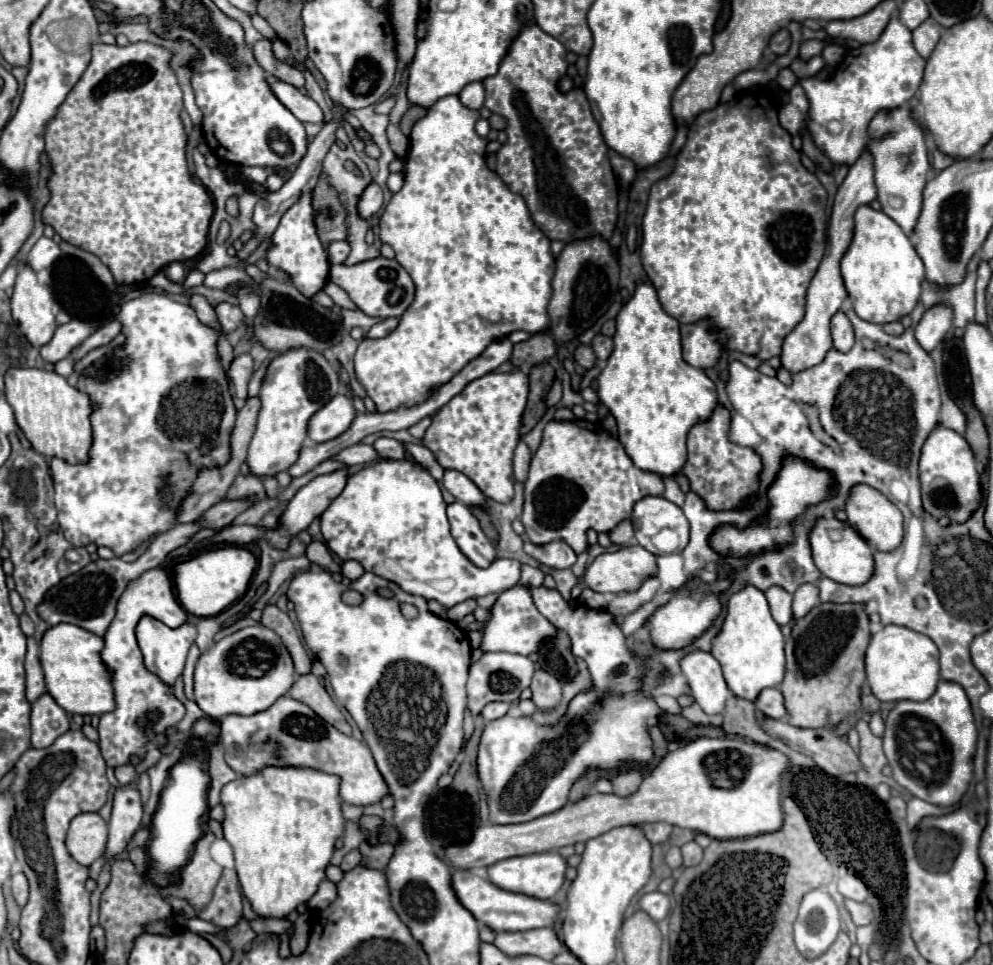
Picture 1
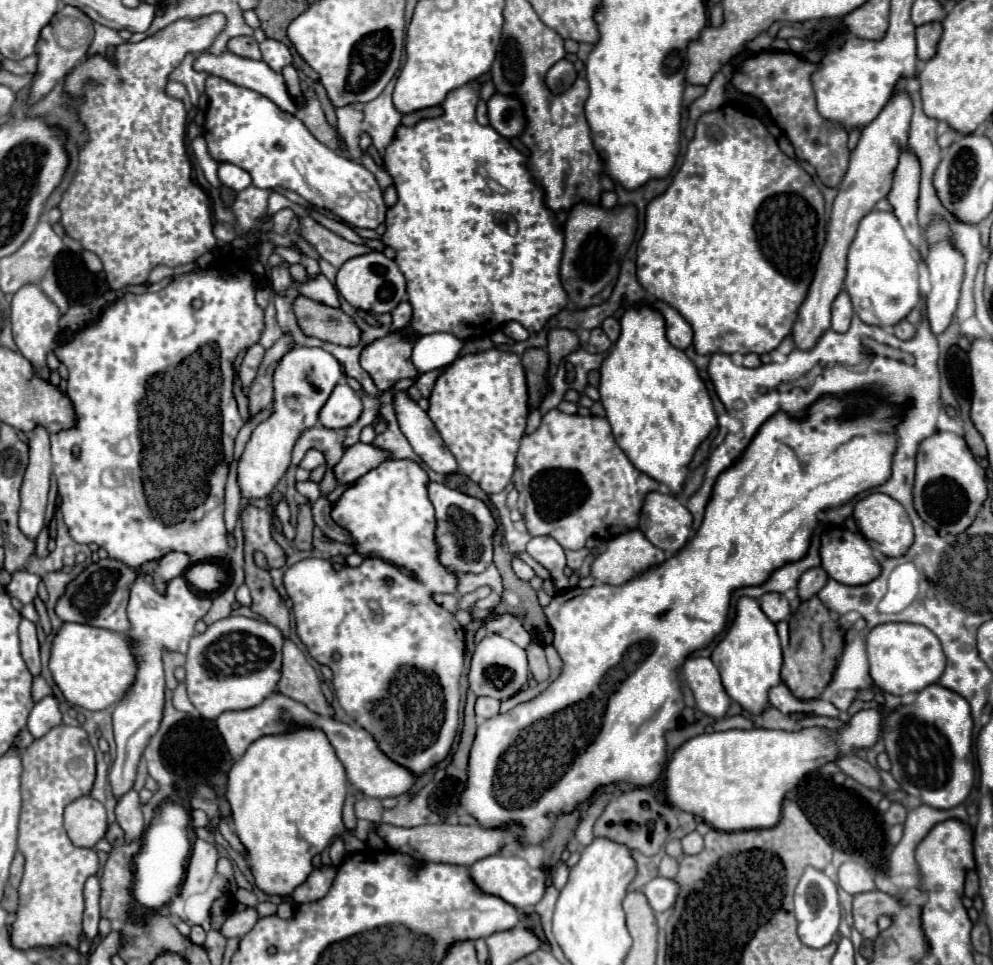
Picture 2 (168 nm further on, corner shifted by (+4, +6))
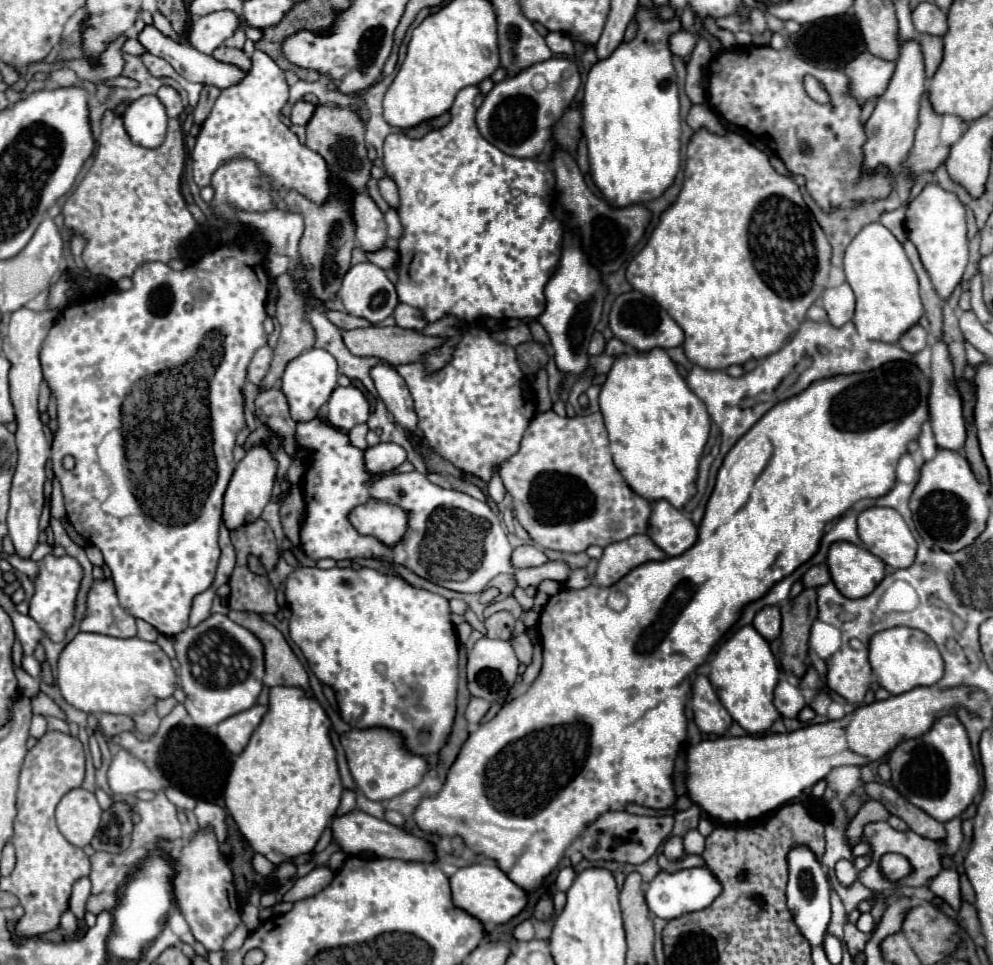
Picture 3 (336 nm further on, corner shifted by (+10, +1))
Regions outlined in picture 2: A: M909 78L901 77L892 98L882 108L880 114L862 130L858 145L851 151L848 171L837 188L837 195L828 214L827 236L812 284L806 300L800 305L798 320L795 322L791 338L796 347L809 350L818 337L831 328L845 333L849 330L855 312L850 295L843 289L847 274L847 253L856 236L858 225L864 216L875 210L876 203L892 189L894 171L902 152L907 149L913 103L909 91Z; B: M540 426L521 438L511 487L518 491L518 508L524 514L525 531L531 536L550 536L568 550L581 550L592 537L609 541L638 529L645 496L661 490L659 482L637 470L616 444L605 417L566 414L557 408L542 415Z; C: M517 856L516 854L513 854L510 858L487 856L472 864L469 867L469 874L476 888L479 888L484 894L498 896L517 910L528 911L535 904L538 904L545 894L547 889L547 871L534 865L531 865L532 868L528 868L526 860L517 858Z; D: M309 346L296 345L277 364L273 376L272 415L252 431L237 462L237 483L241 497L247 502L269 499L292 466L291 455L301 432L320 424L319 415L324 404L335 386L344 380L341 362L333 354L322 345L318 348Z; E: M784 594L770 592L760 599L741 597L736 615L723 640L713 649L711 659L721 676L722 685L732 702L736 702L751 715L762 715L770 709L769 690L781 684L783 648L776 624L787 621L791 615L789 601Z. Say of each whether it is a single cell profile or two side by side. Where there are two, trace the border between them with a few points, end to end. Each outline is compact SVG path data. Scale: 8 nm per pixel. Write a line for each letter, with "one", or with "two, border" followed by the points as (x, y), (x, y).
A: two, border (842, 288), (831, 302), (831, 327)
B: one
C: one
D: one
E: two, border (758, 599), (761, 611), (775, 625)

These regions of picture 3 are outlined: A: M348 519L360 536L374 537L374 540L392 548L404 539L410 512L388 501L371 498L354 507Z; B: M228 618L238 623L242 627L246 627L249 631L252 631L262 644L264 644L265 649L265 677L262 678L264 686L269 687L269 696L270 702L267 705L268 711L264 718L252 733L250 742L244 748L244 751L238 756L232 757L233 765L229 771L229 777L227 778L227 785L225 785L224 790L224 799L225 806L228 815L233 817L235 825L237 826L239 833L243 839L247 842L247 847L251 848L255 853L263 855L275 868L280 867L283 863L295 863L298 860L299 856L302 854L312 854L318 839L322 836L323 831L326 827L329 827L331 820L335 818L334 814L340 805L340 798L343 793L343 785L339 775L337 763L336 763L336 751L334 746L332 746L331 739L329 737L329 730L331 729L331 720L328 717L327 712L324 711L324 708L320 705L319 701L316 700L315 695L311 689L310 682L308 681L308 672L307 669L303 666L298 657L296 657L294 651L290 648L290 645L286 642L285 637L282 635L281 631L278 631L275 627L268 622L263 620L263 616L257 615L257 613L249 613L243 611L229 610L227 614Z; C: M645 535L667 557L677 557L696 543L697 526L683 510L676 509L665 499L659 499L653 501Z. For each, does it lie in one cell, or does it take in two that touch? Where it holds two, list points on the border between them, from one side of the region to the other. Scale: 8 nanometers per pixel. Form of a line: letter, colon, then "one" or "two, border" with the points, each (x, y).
A: one
B: two, border (270, 688), (298, 687), (307, 696), (313, 698)
C: one

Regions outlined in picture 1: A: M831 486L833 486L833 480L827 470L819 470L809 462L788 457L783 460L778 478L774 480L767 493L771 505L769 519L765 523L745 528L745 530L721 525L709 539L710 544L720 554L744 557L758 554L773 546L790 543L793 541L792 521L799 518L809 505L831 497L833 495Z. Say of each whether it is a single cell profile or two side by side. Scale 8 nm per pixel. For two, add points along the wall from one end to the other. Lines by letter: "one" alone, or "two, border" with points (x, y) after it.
A: one

